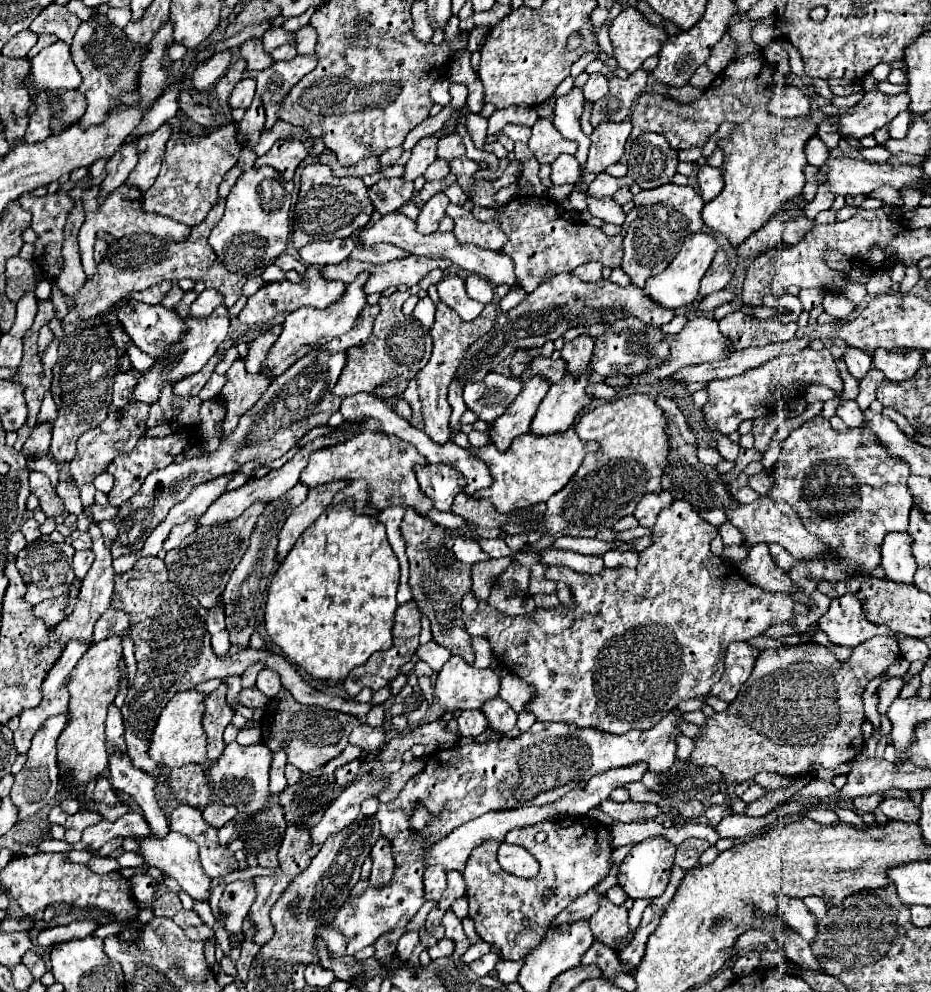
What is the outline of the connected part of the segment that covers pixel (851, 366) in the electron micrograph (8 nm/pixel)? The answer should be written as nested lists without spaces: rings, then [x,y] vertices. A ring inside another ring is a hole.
[[[849,348],[845,354],[845,364],[851,376],[861,380],[871,370],[871,356],[859,348]]]

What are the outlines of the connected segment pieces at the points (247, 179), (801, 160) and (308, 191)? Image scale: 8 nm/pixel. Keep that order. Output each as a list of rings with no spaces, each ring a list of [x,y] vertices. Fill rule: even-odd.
[[[271,166],[251,168],[241,174],[227,196],[225,214],[209,236],[209,244],[229,272],[259,276],[259,268],[271,264],[287,248],[289,208],[293,200],[293,182],[285,182],[281,172]]]
[[[757,48],[757,52],[753,52],[753,54],[733,58],[729,62],[729,66],[709,84],[709,88],[703,92],[703,96],[699,100],[689,102],[689,104],[679,104],[679,102],[663,98],[659,94],[643,92],[637,100],[637,106],[631,112],[631,124],[633,124],[631,138],[637,138],[637,134],[643,134],[643,132],[659,132],[669,140],[669,144],[675,150],[687,150],[691,146],[705,146],[707,138],[717,132],[719,124],[723,124],[723,122],[735,124],[735,132],[731,132],[729,138],[717,140],[717,146],[725,154],[725,162],[721,166],[721,172],[725,178],[725,188],[721,190],[721,194],[715,200],[707,202],[703,208],[703,222],[709,228],[713,228],[715,232],[725,234],[731,244],[741,244],[745,238],[749,238],[753,232],[757,232],[783,204],[787,204],[793,196],[801,194],[803,186],[807,182],[805,180],[807,160],[805,160],[803,148],[805,148],[805,142],[817,134],[817,126],[813,126],[813,122],[809,122],[809,114],[803,114],[797,118],[781,118],[781,116],[767,112],[767,104],[769,104],[775,88],[779,88],[779,86],[783,86],[779,68],[767,64],[761,48]]]
[[[311,164],[305,166],[301,172],[301,190],[299,200],[307,200],[311,204],[307,208],[307,222],[305,218],[299,218],[293,230],[293,246],[301,248],[313,240],[333,240],[333,238],[347,238],[355,230],[363,228],[371,214],[373,204],[367,194],[367,186],[361,178],[339,178],[333,174],[329,166],[323,164]]]

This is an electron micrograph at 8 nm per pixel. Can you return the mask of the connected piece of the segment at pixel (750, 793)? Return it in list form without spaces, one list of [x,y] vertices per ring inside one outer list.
[[[751,782],[751,786],[747,788],[747,792],[741,796],[741,800],[743,802],[753,802],[753,800],[757,800],[757,798],[761,798],[765,794],[765,788],[761,786],[761,784],[757,784],[757,782]]]

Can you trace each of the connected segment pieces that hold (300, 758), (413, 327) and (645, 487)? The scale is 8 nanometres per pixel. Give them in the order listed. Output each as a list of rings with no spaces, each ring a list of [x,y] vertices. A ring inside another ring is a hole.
[[[285,688],[269,700],[265,708],[265,716],[261,720],[263,742],[273,752],[287,752],[289,764],[297,766],[301,772],[311,774],[313,770],[325,766],[329,760],[337,758],[347,746],[347,738],[355,726],[359,726],[359,718],[351,714],[343,714],[337,710],[325,710],[319,706],[301,706]]]
[[[395,292],[379,300],[381,312],[375,320],[369,340],[361,346],[347,350],[347,366],[343,368],[339,382],[333,388],[333,394],[345,398],[359,392],[375,394],[377,398],[401,396],[409,380],[425,366],[431,354],[431,334],[429,330],[413,316],[401,312],[403,302],[409,298],[409,292]]]
[[[629,394],[587,410],[575,424],[579,440],[599,442],[599,450],[589,454],[573,480],[547,500],[541,534],[531,532],[529,544],[543,534],[563,532],[565,536],[595,538],[603,528],[611,528],[621,516],[633,514],[645,492],[663,492],[661,476],[671,452],[663,410],[647,394]]]

